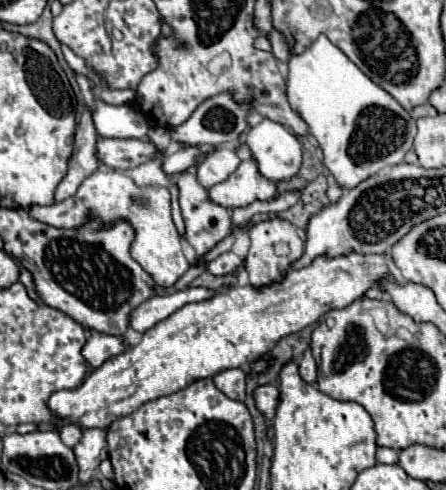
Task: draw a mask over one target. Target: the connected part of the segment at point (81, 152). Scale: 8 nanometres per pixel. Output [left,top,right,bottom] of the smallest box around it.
[56,110,102,202]

